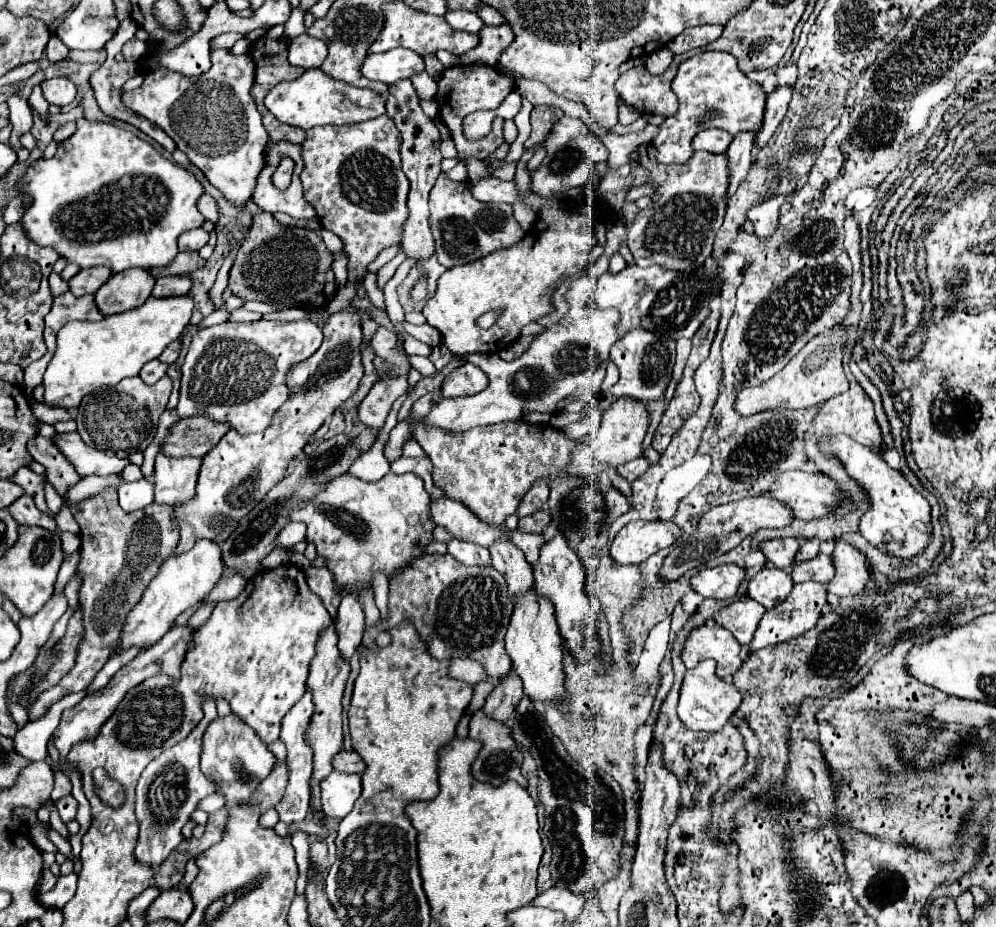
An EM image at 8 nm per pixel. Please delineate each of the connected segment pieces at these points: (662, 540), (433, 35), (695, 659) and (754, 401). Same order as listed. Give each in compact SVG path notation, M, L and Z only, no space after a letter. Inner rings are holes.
M631 521L615 537L611 557L617 563L641 563L653 553L675 545L683 531L673 521Z
M403 1L397 3L385 3L383 5L383 13L385 13L385 27L379 35L379 39L371 45L371 53L385 53L389 49L395 47L403 47L403 49L411 49L415 53L435 53L437 49L445 49L449 53L457 53L463 55L467 51L471 51L475 45L479 44L479 37L471 35L465 31L455 31L445 17L435 17L435 15L425 15L421 11L415 11L411 7L407 7Z
M705 625L695 629L685 641L683 661L687 669L693 669L705 659L715 659L717 675L721 679L729 679L741 669L741 649L741 643L737 643L737 639L733 639L733 635L729 635L721 625Z
M835 325L827 331L815 335L775 377L757 387L747 387L737 395L735 409L741 415L753 415L767 409L801 409L815 407L843 391L849 389L849 381L843 373L843 347L849 329L843 325Z

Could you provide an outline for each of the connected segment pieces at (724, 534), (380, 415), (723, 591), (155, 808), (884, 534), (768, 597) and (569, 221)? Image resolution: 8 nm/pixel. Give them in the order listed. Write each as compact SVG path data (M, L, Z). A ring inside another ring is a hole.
M759 495L759 497L745 497L741 501L735 503L725 503L719 507L713 507L711 511L707 511L699 525L697 531L693 533L691 539L685 541L683 547L671 549L671 553L665 557L661 575L665 581L677 579L681 577L685 571L705 565L707 561L719 557L721 553L727 553L731 549L735 549L745 537L751 537L755 531L771 527L771 529L781 529L791 525L791 521L795 519L793 509L789 505L783 505L779 499L773 499L771 495Z
M395 377L395 379L387 379L387 381L377 381L369 395L361 401L359 405L359 421L367 427L373 429L375 439L379 437L381 429L385 427L385 419L395 403L397 397L401 397L407 391L407 379L403 377Z
M725 563L713 569L703 569L691 579L691 587L703 595L713 599L729 601L737 595L741 581L745 579L745 569L735 563Z
M205 699L203 703L203 719L193 727L193 731L173 745L171 749L163 751L157 759L153 759L139 783L137 783L137 793L135 793L135 815L139 823L139 837L137 837L137 847L135 847L135 859L139 863L149 863L149 867L159 867L165 857L181 843L181 827L191 819L191 813L197 809L199 801L205 799L207 795L217 793L217 785L203 775L199 769L199 759L201 759L201 743L205 729L209 723L217 717L215 701Z
M847 435L825 437L821 439L821 449L825 453L833 453L845 463L847 473L869 493L871 509L861 517L859 533L875 545L879 551L899 559L913 559L931 543L933 527L931 527L931 505L929 501L909 485L909 481L893 471L877 453L869 451L867 447L855 443Z
M765 567L749 581L749 597L759 601L765 609L777 607L783 603L789 591L793 589L793 579L789 579L789 569Z
M595 201L593 209L579 207L559 211L545 209L533 229L513 247L495 251L479 261L447 269L439 277L437 293L423 307L427 323L441 331L443 345L457 355L465 353L497 353L519 337L519 331L551 311L551 293L569 273L587 267L591 249L597 245L593 225L597 213L605 207ZM501 307L505 313L489 329L475 325L475 319L491 309Z

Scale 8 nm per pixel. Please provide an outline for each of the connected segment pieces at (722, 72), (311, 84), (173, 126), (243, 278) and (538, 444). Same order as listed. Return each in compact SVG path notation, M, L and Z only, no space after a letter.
M703 51L685 59L673 79L673 91L679 99L679 111L661 123L659 135L653 139L657 147L657 159L661 163L685 163L694 153L691 140L699 131L717 127L731 135L741 131L753 131L761 127L761 115L765 115L765 91L759 83L751 81L739 67L733 55L723 51Z
M307 69L301 77L293 81L277 83L265 97L265 107L281 121L293 127L311 129L317 125L345 125L345 123L361 123L385 113L385 97L377 91L349 87L349 83L341 83L321 69Z
M229 49L213 51L211 61L213 67L209 69L209 73L201 77L185 77L181 73L167 71L155 65L151 67L149 75L145 77L139 89L133 89L123 95L123 103L135 113L159 125L177 143L177 149L183 151L191 159L191 163L203 171L209 183L215 185L227 201L243 209L245 203L253 197L255 179L263 167L263 149L267 145L267 131L261 123L257 105L251 97L255 65L247 55L233 55Z
M269 213L253 219L229 273L229 289L247 301L305 301L313 307L325 307L335 297L335 277L331 271L333 257L325 249L319 231L279 225Z
M423 421L415 427L415 441L425 449L433 463L433 481L449 499L461 501L483 521L503 525L509 513L515 513L519 501L539 477L553 479L569 463L577 441L567 439L549 423L527 425L519 421L497 423L469 429L463 435L447 435L439 429L425 431Z

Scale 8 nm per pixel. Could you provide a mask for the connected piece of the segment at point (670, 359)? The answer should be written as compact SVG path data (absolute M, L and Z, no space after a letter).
M635 329L613 345L611 361L619 369L619 381L607 393L603 393L601 403L599 403L601 411L607 411L611 403L615 403L619 397L625 397L625 395L643 403L659 401L671 381L671 373L675 365L675 341L661 339L653 335L651 331Z

